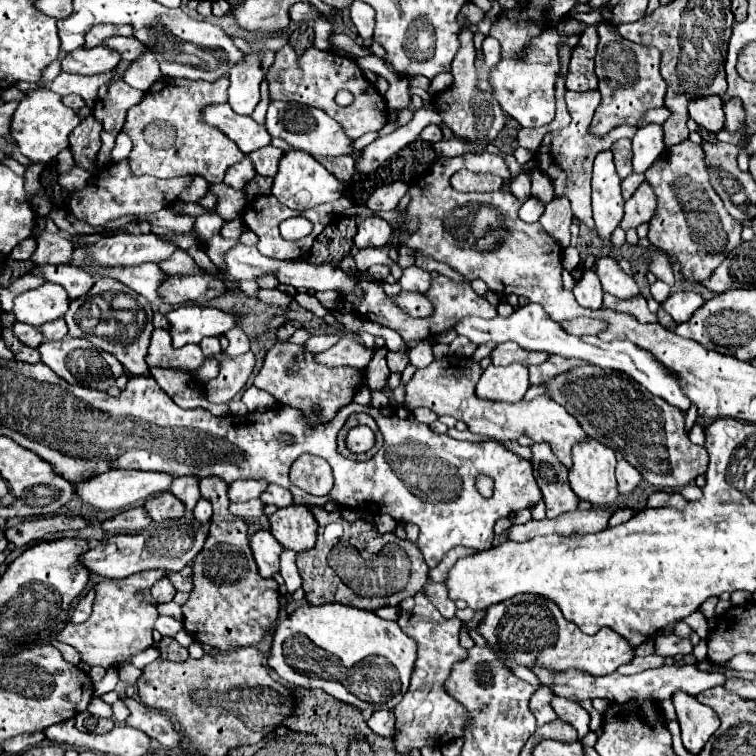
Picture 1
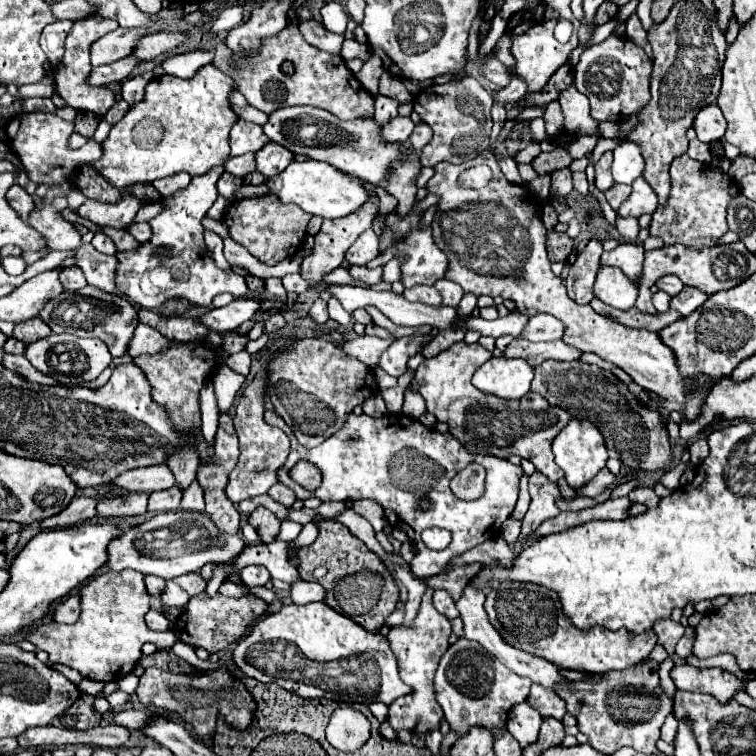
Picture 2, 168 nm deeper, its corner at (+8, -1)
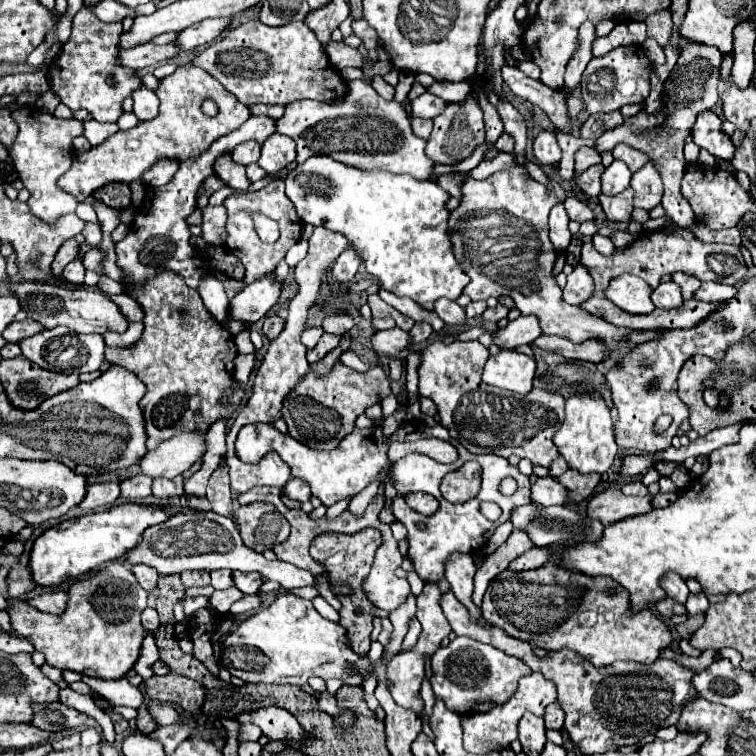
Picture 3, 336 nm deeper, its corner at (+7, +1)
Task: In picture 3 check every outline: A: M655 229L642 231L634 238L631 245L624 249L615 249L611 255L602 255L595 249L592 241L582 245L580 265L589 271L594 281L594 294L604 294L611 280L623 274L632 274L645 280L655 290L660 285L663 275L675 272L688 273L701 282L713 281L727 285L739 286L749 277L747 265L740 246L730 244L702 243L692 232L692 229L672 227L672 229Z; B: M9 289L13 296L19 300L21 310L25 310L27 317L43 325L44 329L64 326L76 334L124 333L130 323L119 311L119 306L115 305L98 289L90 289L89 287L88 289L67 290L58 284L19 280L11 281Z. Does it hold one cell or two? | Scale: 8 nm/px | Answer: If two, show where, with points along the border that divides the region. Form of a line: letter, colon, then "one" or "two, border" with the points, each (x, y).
A: one
B: one

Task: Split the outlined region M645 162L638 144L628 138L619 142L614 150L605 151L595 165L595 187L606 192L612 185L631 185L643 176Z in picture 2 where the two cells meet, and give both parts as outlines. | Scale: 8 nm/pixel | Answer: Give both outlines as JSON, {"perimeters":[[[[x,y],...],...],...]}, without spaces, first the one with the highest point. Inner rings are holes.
{"perimeters":[[[[628,138],[619,142],[613,150],[611,175],[615,184],[631,185],[638,177],[643,176],[645,162],[638,144]]],[[[613,150],[605,151],[595,165],[595,187],[599,191],[606,192],[615,185],[614,177],[611,175],[611,160],[613,160]]]]}

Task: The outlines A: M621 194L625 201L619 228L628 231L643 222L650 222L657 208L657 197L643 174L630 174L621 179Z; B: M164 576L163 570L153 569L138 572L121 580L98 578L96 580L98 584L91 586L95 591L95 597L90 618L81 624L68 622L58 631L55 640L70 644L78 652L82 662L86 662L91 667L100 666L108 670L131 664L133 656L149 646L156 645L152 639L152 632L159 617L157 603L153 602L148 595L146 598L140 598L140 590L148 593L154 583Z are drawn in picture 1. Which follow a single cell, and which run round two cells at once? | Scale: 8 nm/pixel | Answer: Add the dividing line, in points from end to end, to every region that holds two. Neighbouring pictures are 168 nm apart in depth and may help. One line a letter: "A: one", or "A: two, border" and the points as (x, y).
A: two, border (644, 178), (629, 198), (624, 200)
B: one

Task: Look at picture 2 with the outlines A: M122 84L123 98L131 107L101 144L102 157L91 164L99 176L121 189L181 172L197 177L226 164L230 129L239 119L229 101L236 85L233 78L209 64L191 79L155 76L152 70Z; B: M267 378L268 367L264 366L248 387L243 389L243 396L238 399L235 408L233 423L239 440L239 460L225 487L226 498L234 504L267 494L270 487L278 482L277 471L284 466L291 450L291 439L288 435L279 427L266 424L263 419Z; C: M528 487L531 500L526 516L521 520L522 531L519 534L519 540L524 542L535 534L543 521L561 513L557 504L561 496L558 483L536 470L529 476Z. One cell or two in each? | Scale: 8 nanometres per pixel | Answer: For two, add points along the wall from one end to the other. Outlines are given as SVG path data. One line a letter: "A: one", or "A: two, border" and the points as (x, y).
A: two, border (154, 75), (145, 85), (143, 96), (138, 102), (130, 105)
B: one
C: one

